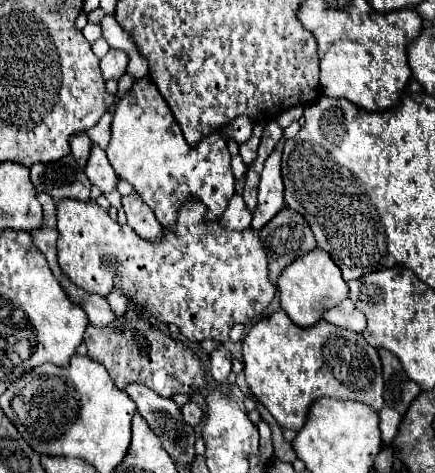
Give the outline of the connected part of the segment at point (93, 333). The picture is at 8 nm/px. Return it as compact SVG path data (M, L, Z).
M125 322L125 332L117 334L113 330L87 326L85 344L89 348L89 358L103 364L115 382L117 388L125 388L131 382L151 388L159 396L173 396L177 392L193 394L199 388L205 388L205 374L199 358L177 338L163 334L161 328L145 322Z

